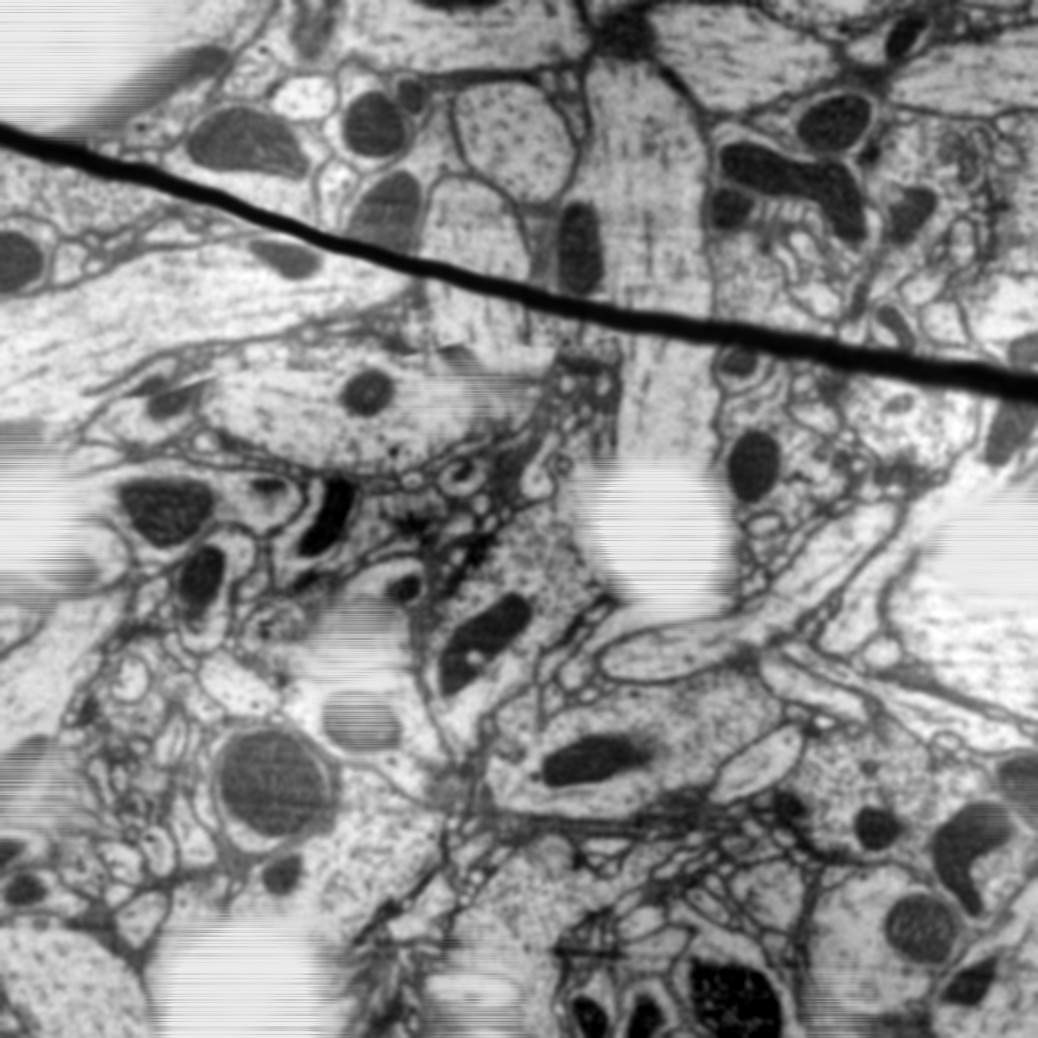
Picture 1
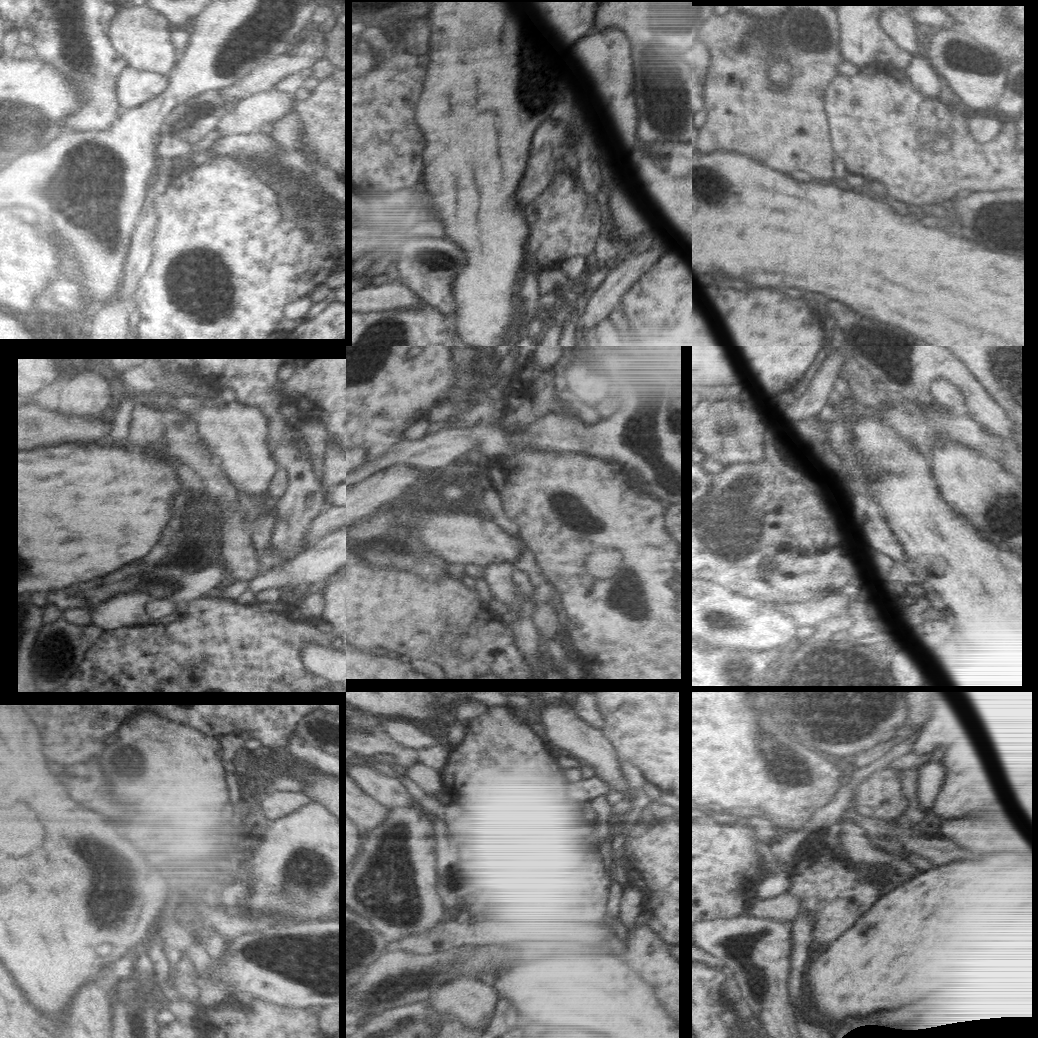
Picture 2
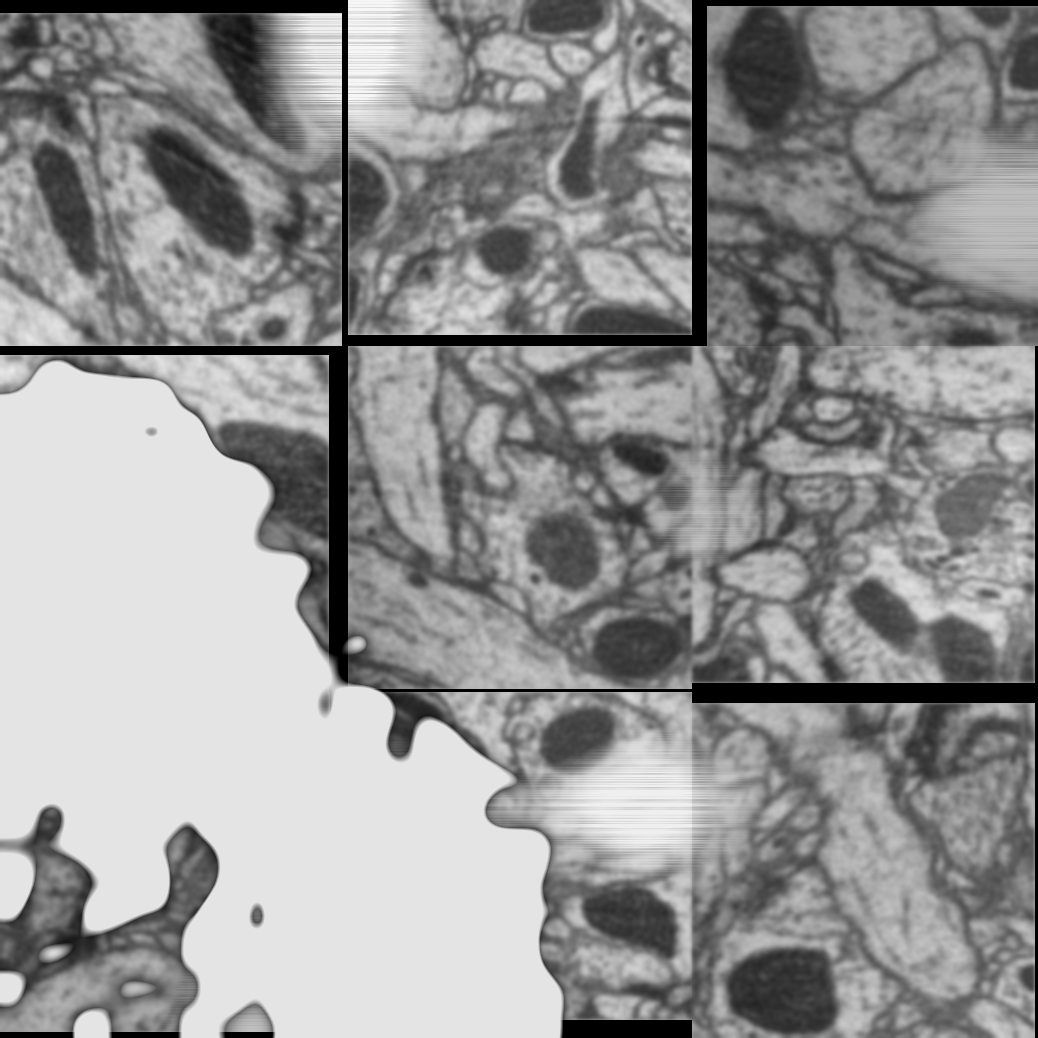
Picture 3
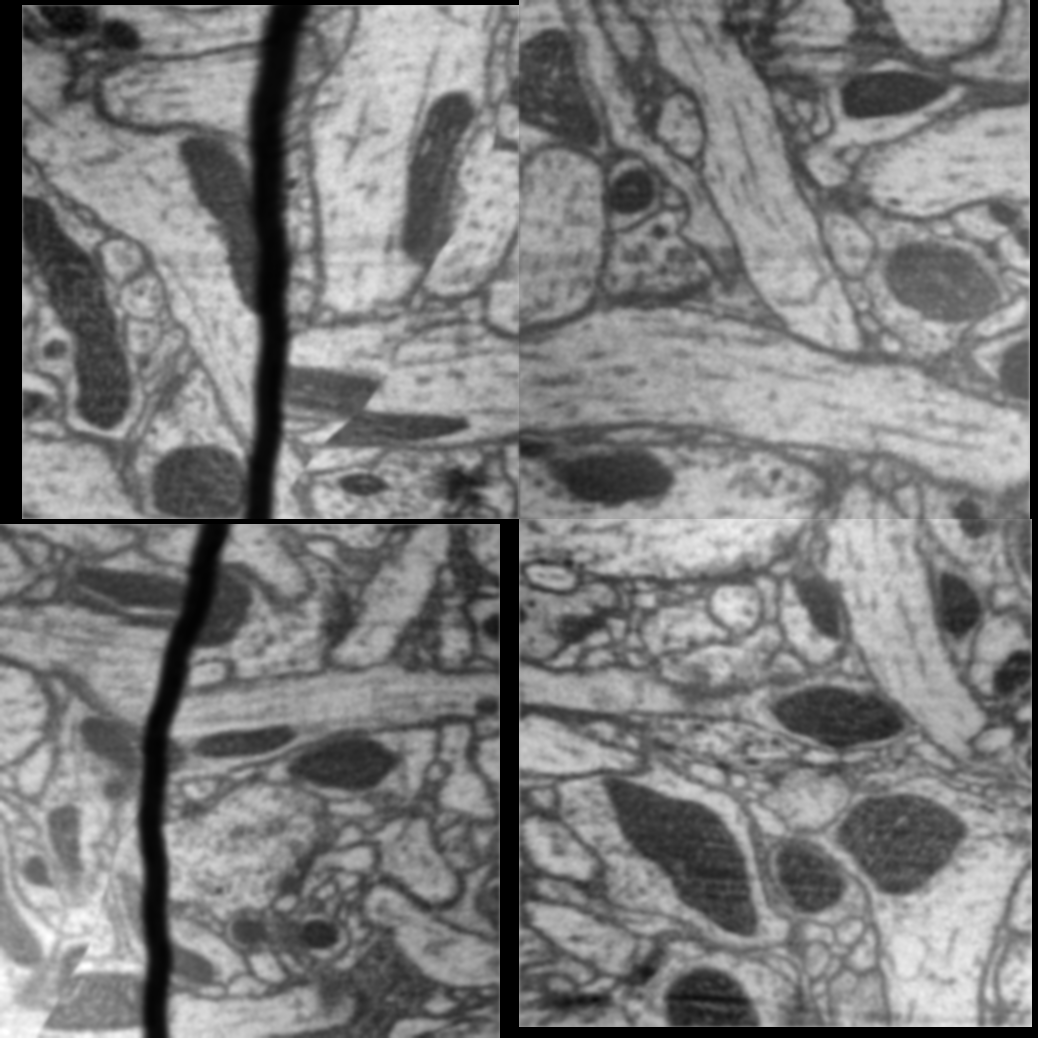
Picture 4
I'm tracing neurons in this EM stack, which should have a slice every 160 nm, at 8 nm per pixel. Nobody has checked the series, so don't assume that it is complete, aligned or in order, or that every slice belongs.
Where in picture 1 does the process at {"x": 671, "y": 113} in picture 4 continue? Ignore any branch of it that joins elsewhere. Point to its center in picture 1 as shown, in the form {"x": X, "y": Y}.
{"x": 314, "y": 97}

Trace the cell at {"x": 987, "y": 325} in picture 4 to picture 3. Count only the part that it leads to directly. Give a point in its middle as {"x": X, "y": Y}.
{"x": 654, "y": 562}

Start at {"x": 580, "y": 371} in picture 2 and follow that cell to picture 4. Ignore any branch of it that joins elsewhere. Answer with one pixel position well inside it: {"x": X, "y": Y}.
{"x": 557, "y": 579}

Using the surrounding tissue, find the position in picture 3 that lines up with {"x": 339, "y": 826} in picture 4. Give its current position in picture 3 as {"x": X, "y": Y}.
{"x": 640, "y": 977}

